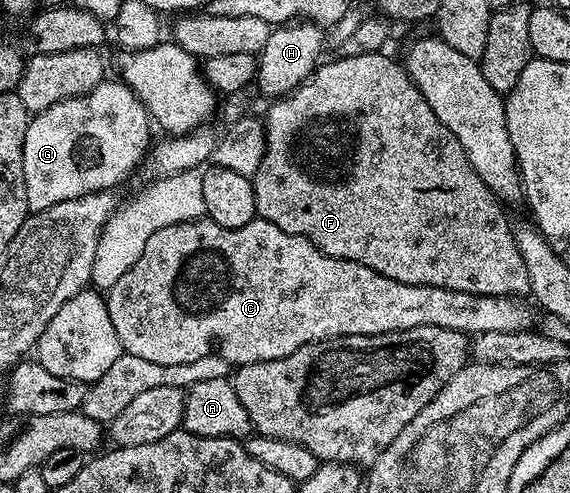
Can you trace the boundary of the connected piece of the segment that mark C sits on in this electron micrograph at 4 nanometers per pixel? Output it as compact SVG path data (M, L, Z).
M203 216L192 222L172 224L168 228L160 228L160 232L152 232L152 236L148 236L148 244L144 244L144 252L140 252L140 260L136 260L136 264L132 264L132 268L128 268L128 272L124 272L124 276L120 276L120 280L116 280L116 284L112 284L112 288L105 291L104 297L108 316L112 316L112 328L116 328L116 336L120 336L123 351L132 356L140 356L152 364L192 364L192 360L200 360L203 356L220 356L229 362L231 367L237 368L253 362L276 360L280 356L296 352L296 348L304 348L304 344L324 342L328 338L342 338L345 334L383 334L400 332L404 328L435 326L452 328L461 334L473 336L484 332L520 332L535 325L534 314L522 303L525 301L521 297L492 298L468 292L452 292L448 288L404 284L400 280L380 276L380 272L364 264L328 256L317 250L304 236L284 232L284 228L276 228L276 224L257 216L248 224L244 224L244 228L220 228L220 224Z

